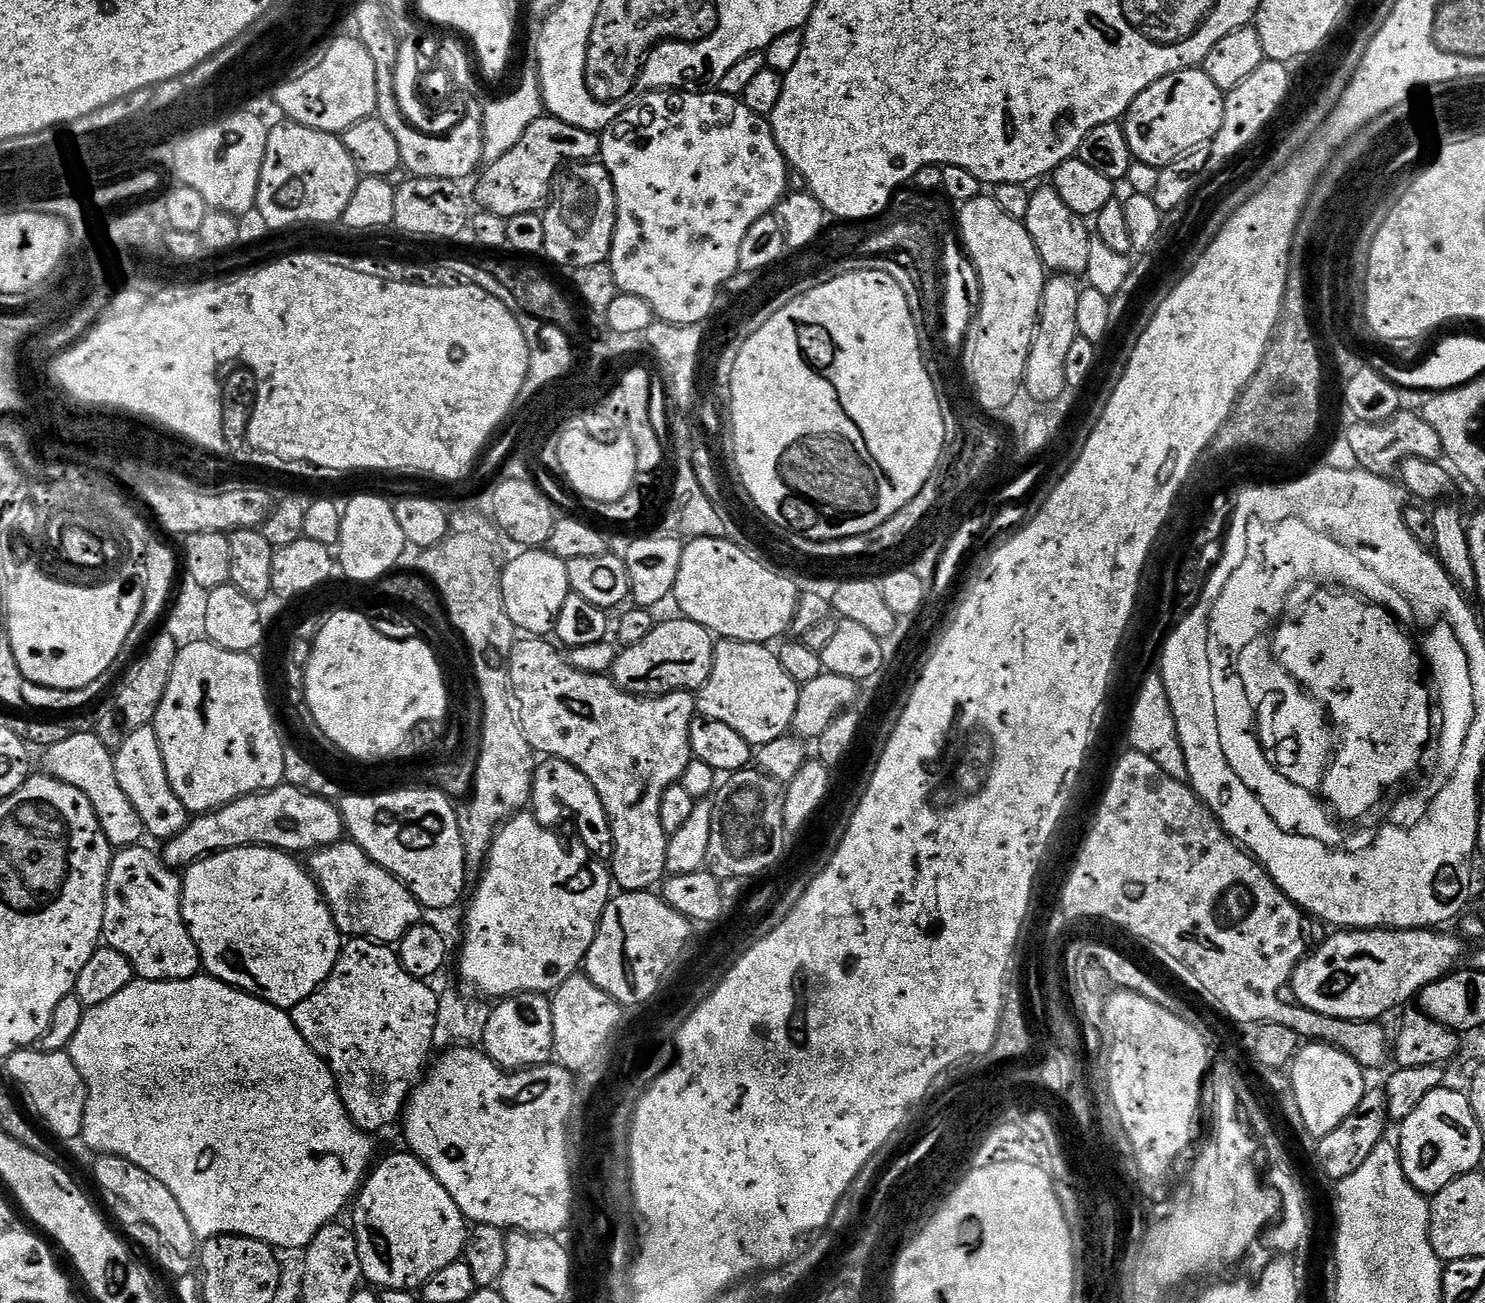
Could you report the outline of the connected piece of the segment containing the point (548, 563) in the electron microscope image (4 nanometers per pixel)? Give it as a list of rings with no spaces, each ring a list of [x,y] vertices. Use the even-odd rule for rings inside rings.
[[[520,550],[517,553],[509,564],[507,561],[503,565],[500,574],[506,614],[510,614],[510,622],[514,622],[521,633],[532,638],[547,637],[555,629],[558,614],[572,592],[567,563],[547,550]]]

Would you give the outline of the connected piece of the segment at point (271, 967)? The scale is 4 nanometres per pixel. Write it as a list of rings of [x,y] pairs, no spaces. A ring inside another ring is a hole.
[[[253,846],[250,848],[231,848],[225,852],[214,852],[211,856],[203,857],[195,864],[188,865],[182,876],[182,887],[180,890],[180,905],[184,915],[184,925],[188,928],[188,933],[194,938],[194,942],[200,951],[200,963],[203,971],[215,980],[226,982],[235,988],[241,988],[243,992],[248,992],[251,996],[262,998],[274,1006],[291,1010],[298,1006],[310,994],[314,994],[320,985],[328,980],[328,975],[334,970],[334,966],[340,957],[342,947],[342,933],[332,917],[330,906],[324,900],[324,895],[313,880],[311,871],[299,864],[295,855],[280,851],[279,848],[261,848]]]

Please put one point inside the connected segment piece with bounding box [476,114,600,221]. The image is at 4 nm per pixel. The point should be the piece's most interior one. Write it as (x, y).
(520, 182)

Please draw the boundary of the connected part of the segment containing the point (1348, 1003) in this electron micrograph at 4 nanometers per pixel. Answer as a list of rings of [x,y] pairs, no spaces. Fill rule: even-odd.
[[[1353,928],[1351,930],[1336,930],[1331,934],[1333,936],[1330,937],[1316,953],[1313,951],[1311,954],[1305,955],[1304,959],[1300,961],[1299,966],[1294,970],[1290,983],[1297,995],[1297,1005],[1299,1005],[1299,1007],[1308,1008],[1312,1012],[1329,1016],[1335,1020],[1379,1021],[1381,1018],[1384,1018],[1380,1016],[1386,1015],[1387,1012],[1394,1011],[1399,1004],[1404,1004],[1407,1000],[1415,1001],[1417,997],[1419,997],[1420,991],[1422,991],[1427,984],[1432,984],[1436,980],[1441,980],[1442,977],[1449,975],[1449,973],[1457,967],[1456,959],[1458,959],[1460,955],[1462,955],[1461,957],[1465,955],[1465,941],[1461,939],[1459,935],[1453,934],[1453,936],[1451,936],[1448,930],[1433,930],[1431,928]]]

